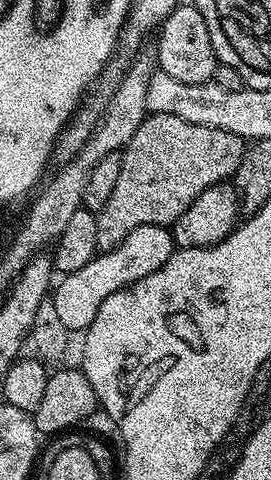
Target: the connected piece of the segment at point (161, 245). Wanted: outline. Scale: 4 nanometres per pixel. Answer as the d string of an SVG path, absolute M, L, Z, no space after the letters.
M140 226L113 250L106 254L97 254L84 267L80 267L79 271L65 274L60 279L62 281L55 284L50 299L64 327L72 333L85 332L95 319L100 303L109 294L114 294L126 285L159 270L174 253L175 248L173 232L167 226Z

